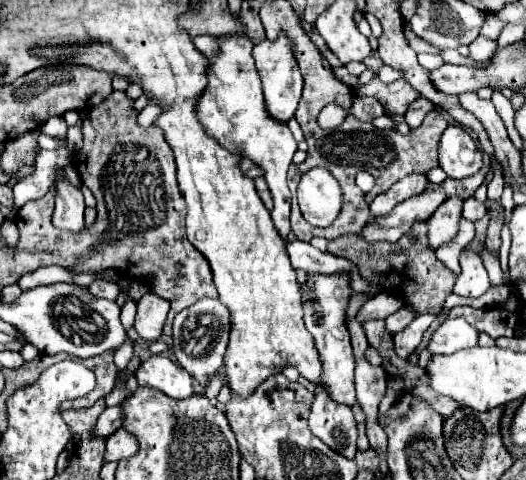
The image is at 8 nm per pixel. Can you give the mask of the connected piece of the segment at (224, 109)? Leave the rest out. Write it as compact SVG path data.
M227 36L219 40L221 54L211 58L209 68L209 84L201 98L197 100L197 118L205 126L207 134L213 136L223 148L237 150L243 156L251 158L265 170L265 180L269 184L275 208L271 210L271 218L281 238L289 240L289 210L291 210L291 194L287 186L287 168L291 166L291 158L297 150L297 142L289 132L287 124L275 122L269 118L265 110L265 100L261 92L259 74L255 70L255 62L251 56L253 42L245 36Z

